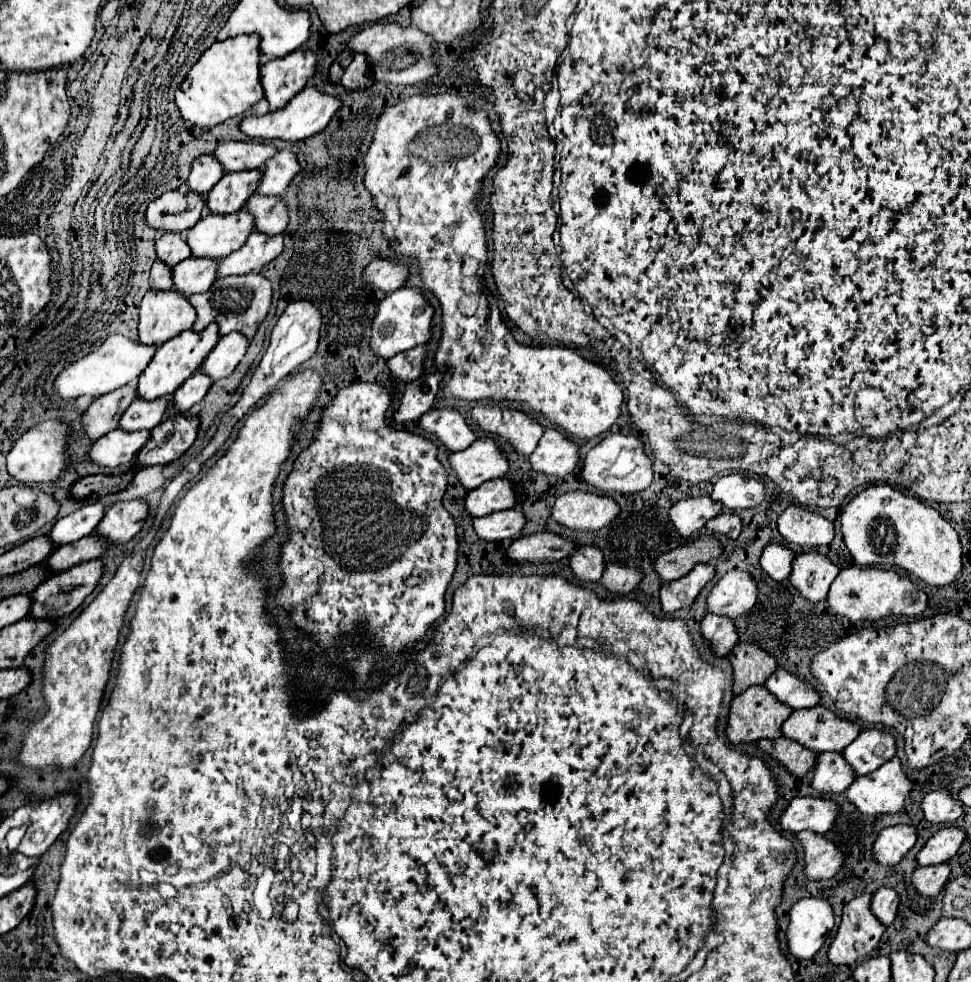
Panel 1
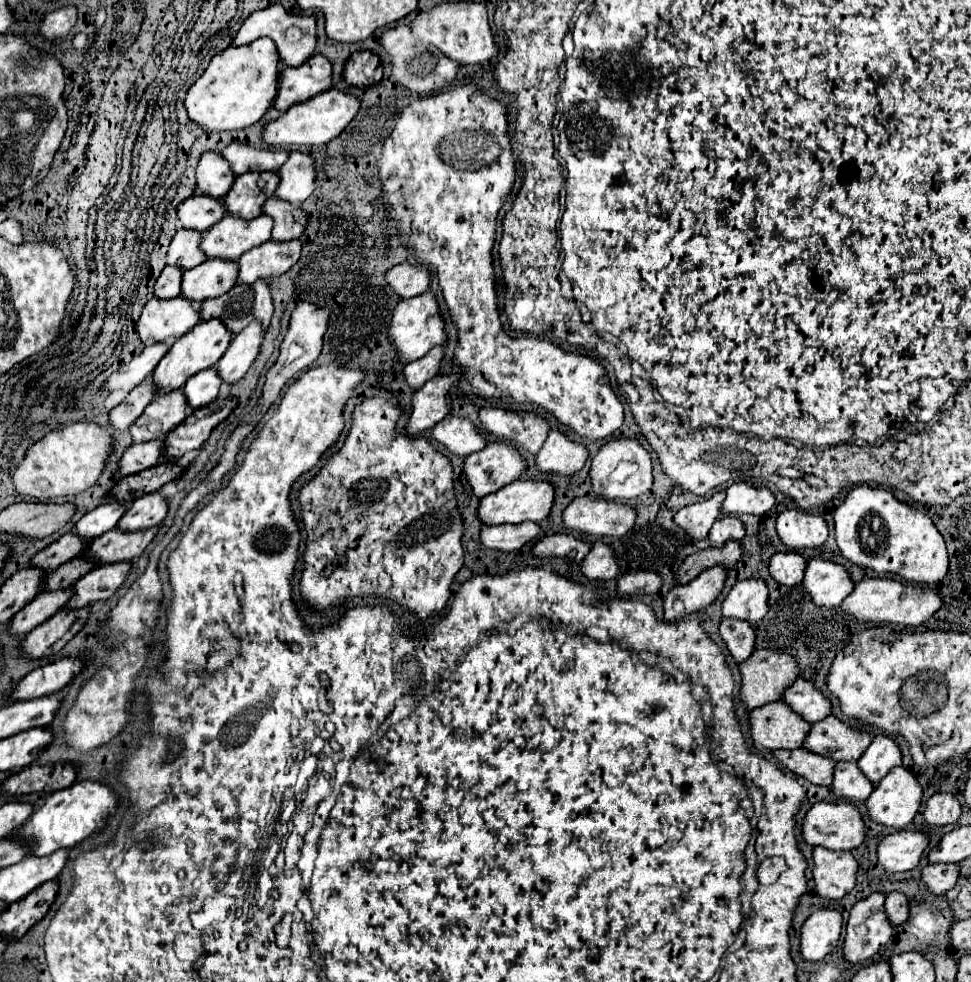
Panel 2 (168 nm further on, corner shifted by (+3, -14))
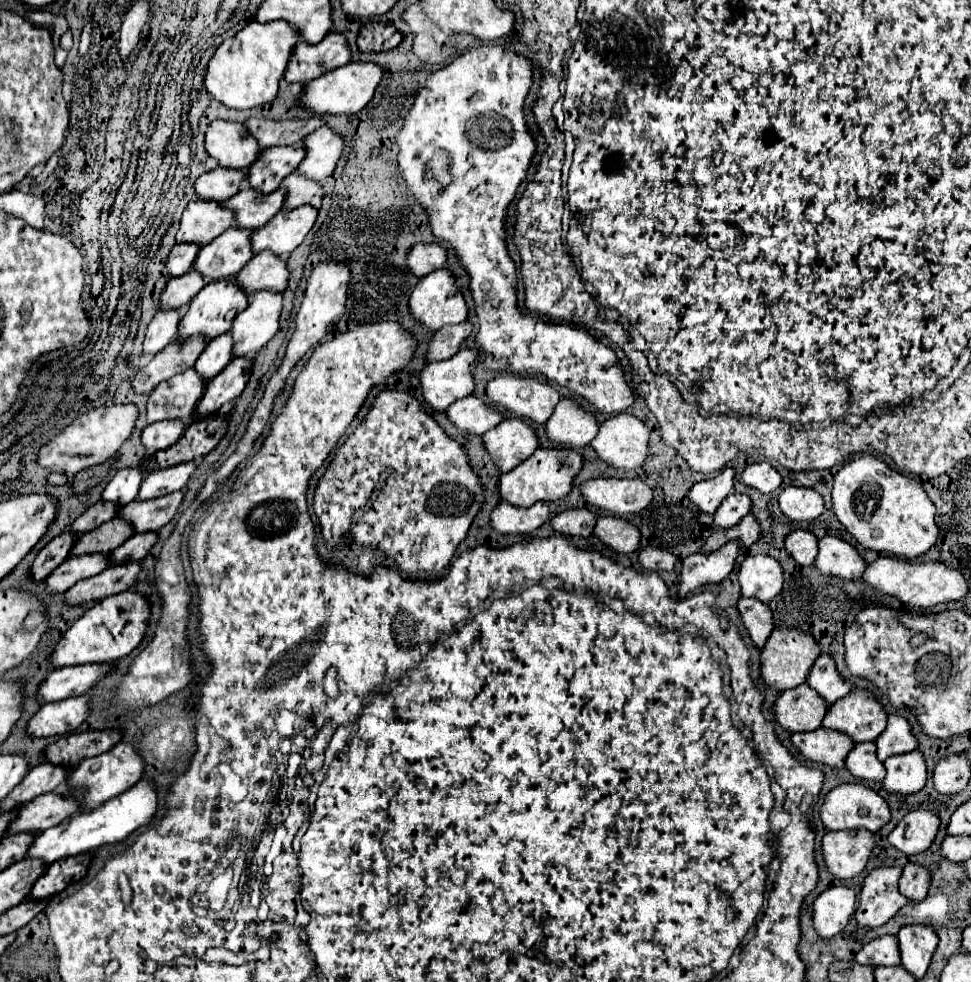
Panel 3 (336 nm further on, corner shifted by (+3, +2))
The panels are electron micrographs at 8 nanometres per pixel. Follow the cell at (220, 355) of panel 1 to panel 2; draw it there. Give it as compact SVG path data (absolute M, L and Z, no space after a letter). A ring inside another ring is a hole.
M251 322L243 332L233 336L231 346L217 362L217 374L221 376L223 382L235 384L245 376L245 372L259 354L261 340L263 340L263 332L259 322Z

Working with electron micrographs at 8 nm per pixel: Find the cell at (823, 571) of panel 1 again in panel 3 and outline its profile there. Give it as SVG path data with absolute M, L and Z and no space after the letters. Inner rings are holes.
M825 536L819 540L819 554L815 566L823 574L833 574L847 580L861 578L867 568L861 554L849 542L837 536Z

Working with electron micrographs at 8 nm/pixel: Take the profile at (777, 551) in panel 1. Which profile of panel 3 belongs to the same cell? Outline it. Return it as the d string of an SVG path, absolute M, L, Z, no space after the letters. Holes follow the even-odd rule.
M793 530L785 538L785 548L799 566L811 566L817 556L817 536L809 530Z

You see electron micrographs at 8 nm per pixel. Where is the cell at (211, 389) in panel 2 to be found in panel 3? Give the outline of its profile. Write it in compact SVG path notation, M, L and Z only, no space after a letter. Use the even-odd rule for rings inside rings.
M225 332L223 336L217 336L207 344L199 360L195 362L195 370L203 380L215 378L229 362L231 362L231 350L233 350L233 338L231 332Z

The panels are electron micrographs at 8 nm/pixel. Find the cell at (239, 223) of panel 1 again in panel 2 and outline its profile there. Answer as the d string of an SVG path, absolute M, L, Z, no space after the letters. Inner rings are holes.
M265 214L249 222L235 216L225 216L203 234L199 248L207 258L235 262L247 250L267 242L271 238L271 228L273 220Z

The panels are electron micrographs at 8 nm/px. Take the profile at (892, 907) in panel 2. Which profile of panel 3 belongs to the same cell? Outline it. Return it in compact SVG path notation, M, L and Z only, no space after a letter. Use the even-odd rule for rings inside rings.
M907 864L903 868L899 880L899 890L903 892L903 896L915 902L923 900L929 892L929 886L931 886L931 872L927 872L927 868L923 868L921 864Z

